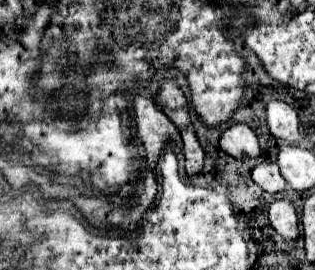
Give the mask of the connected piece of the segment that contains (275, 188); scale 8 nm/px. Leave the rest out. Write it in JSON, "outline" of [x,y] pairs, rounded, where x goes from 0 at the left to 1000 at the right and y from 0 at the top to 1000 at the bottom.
{"outline":[[[879,604],[816,611],[816,619],[797,633],[797,656],[803,656],[803,670],[810,670],[835,707],[848,707],[848,715],[892,722],[892,715],[911,707],[911,670],[892,656]]]}

